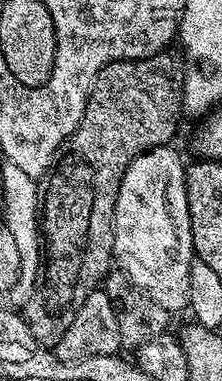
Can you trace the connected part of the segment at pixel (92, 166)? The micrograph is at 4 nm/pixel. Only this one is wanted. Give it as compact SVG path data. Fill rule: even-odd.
M170 53L152 55L140 61L108 63L97 75L89 93L86 111L78 127L62 141L53 154L47 174L43 179L43 194L39 199L39 226L43 236L43 270L40 272L37 288L31 293L23 309L27 329L35 341L55 345L67 325L75 321L79 305L87 301L92 291L102 286L111 270L113 257L113 218L115 201L119 197L119 185L123 173L135 161L137 155L156 147L172 144L173 134L183 120L181 105L181 63Z

